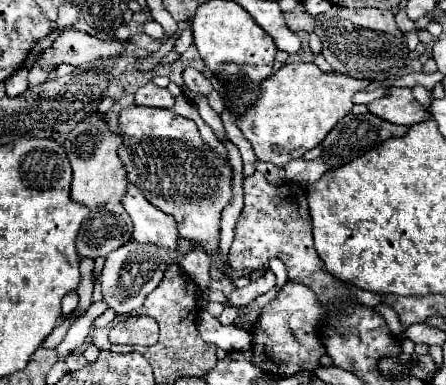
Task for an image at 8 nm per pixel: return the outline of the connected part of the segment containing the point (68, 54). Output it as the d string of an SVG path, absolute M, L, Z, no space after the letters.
M73 28L61 30L57 40L41 54L41 58L29 68L27 86L41 86L47 82L47 74L59 64L85 64L97 58L115 58L123 50L121 42L103 42L89 34L77 32Z

